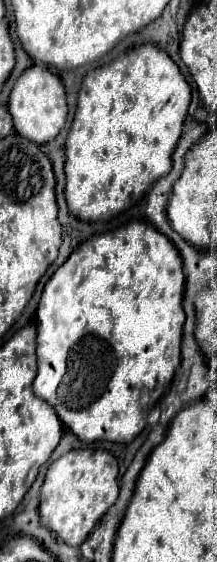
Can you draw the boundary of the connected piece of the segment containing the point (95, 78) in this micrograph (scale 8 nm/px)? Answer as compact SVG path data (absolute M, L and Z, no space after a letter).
M142 43L112 63L88 73L78 91L76 115L66 137L66 201L82 221L106 221L132 207L146 189L172 167L172 151L182 135L190 87L178 65L156 43Z

